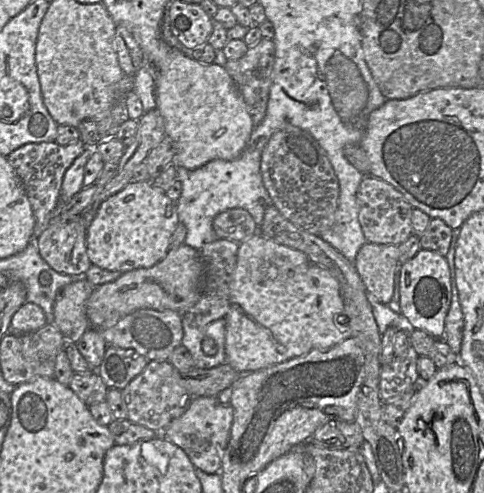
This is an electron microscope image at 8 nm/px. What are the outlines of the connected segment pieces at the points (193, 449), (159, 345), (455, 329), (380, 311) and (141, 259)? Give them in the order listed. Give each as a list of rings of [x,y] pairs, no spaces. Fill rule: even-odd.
[[[226,395],[193,397],[185,412],[172,420],[164,429],[164,437],[180,447],[189,457],[195,468],[208,474],[220,473],[224,451],[230,439],[233,422],[233,407],[227,403]]]
[[[139,309],[120,319],[115,326],[99,332],[109,346],[133,349],[149,361],[168,361],[173,350],[182,345],[182,315],[173,310]]]
[[[450,266],[450,278],[451,278],[451,303],[449,306],[447,316],[445,318],[443,337],[437,338],[437,339],[443,339],[450,347],[452,352],[458,355],[461,349],[461,343],[462,343],[462,337],[463,337],[464,316],[462,313],[461,305],[459,303],[459,296],[458,296],[456,280],[455,280],[455,267]]]
[[[397,263],[394,274],[393,296],[387,305],[379,303],[373,295],[366,291],[367,300],[372,308],[372,314],[380,334],[384,333],[389,327],[395,327],[397,330],[404,330],[407,333],[415,329],[401,314],[399,292],[400,268],[401,265]]]
[[[131,181],[100,205],[95,218],[86,229],[88,258],[94,266],[122,274],[140,268],[150,268],[166,257],[170,250],[171,237],[178,224],[177,204],[166,193],[155,189],[149,181]]]

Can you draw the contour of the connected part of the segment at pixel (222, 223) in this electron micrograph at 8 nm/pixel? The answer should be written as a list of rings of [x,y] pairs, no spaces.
[[[234,208],[218,214],[213,220],[218,239],[240,244],[258,232],[253,217],[243,208]]]

